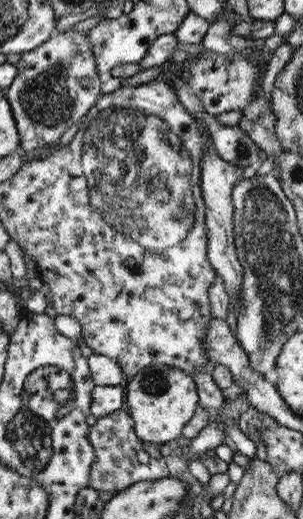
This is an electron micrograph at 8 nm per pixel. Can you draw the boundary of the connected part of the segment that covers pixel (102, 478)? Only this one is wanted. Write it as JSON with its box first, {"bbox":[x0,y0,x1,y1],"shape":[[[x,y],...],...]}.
{"bbox":[90,409,169,493],"shape":[[[119,409],[108,416],[99,417],[91,427],[91,441],[95,448],[90,488],[118,493],[142,481],[169,477],[169,469],[159,445],[142,441],[135,432],[132,416]]]}

